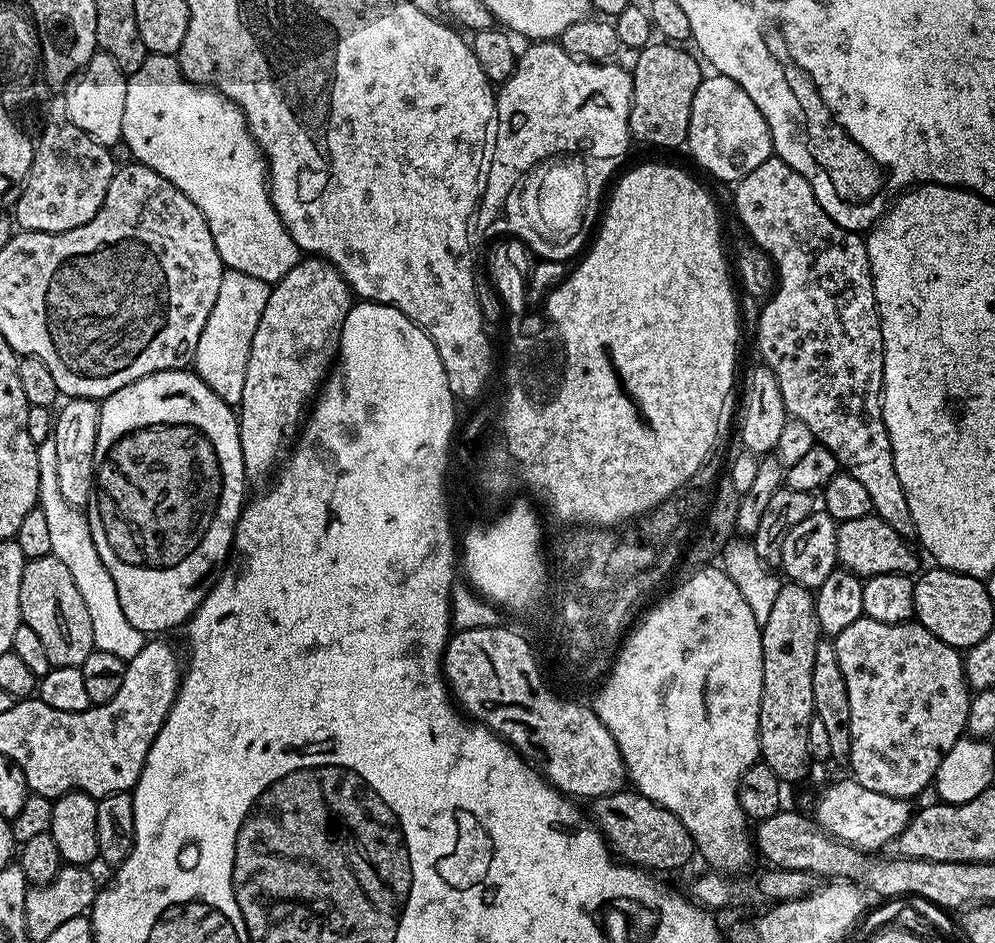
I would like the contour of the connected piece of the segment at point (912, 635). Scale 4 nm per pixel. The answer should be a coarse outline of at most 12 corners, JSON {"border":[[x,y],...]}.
{"border":[[863,615],[834,637],[851,779],[911,801],[968,726],[961,649]]}

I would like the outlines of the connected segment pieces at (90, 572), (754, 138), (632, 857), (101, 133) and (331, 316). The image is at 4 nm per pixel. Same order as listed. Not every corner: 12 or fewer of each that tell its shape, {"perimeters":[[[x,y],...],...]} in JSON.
{"perimeters":[[[58,449],[36,453],[52,555],[90,613],[92,647],[125,662],[140,649],[87,515],[58,486]],[[705,75],[686,148],[714,179],[773,159],[770,126],[738,82]],[[641,792],[591,801],[623,863],[656,874],[697,855],[690,830]],[[97,51],[71,81],[68,120],[99,144],[119,144],[127,85]],[[318,256],[271,285],[238,405],[244,478],[293,447],[354,293]]]}

